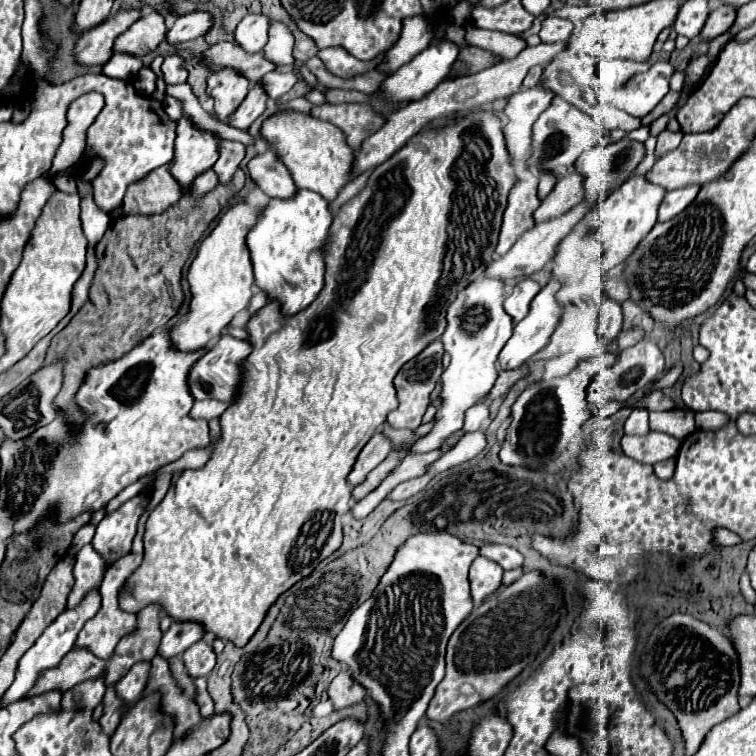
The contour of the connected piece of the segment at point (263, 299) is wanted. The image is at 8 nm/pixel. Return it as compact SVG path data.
M260 291L257 292L257 294L254 294L250 300L250 304L247 307L250 316L252 316L252 314L255 314L260 308L265 306L267 302L267 294L264 291Z

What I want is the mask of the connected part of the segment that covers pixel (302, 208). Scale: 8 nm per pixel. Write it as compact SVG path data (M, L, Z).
M296 190L290 198L270 198L246 236L256 284L278 300L282 312L294 314L306 308L324 286L322 244L328 238L332 214L326 200L312 190Z

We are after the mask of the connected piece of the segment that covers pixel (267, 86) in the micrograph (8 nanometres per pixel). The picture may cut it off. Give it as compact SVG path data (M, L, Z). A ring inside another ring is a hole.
M268 72L260 82L262 82L262 88L264 88L264 92L272 98L272 100L276 100L276 98L280 98L282 94L286 94L294 84L296 84L296 76L294 76L294 72Z

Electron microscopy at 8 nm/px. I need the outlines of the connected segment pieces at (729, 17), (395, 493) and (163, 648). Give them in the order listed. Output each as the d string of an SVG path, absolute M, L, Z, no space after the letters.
M718 6L716 10L710 12L702 32L700 32L700 38L716 38L720 36L722 32L726 32L730 28L730 24L734 22L736 18L736 8L730 8L730 6Z
M424 474L420 478L412 478L412 480L406 480L402 484L398 484L390 494L388 494L388 500L408 500L410 496L414 496L416 492L420 492L422 488L426 488L426 484L430 482L430 476Z
M174 620L168 632L162 636L158 652L168 660L172 656L182 654L186 648L190 648L194 642L204 638L204 628L200 622L192 620Z

